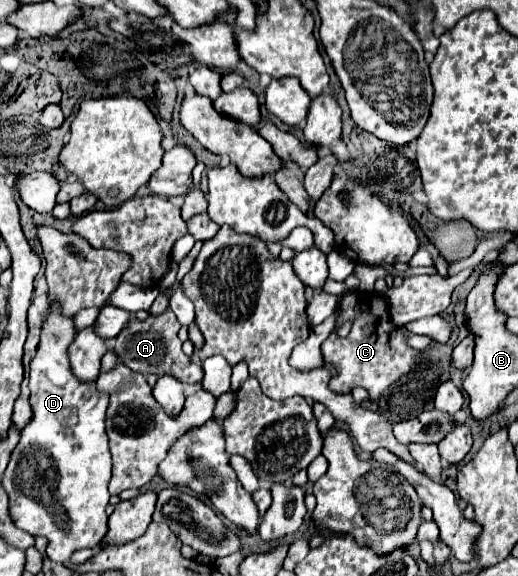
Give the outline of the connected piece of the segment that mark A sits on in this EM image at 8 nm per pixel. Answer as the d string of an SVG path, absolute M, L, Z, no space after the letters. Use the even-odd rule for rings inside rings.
M167 309L161 317L149 317L145 321L131 321L119 337L113 341L113 349L119 355L119 361L137 373L157 373L157 375L173 375L181 383L197 383L203 379L201 361L197 357L187 357L181 351L181 341L177 337L179 321L171 309Z

